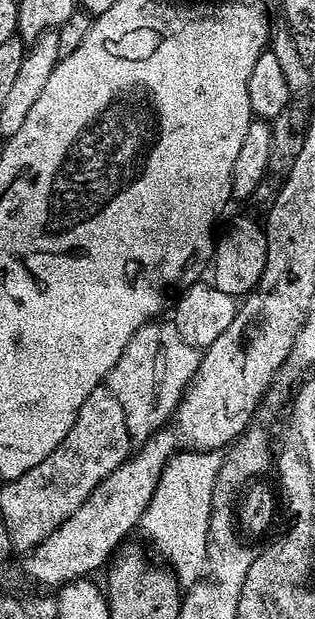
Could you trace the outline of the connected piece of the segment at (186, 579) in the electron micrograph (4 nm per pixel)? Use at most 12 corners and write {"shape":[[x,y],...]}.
{"shape":[[218,451],[176,452],[139,519],[183,586],[207,570]]}

